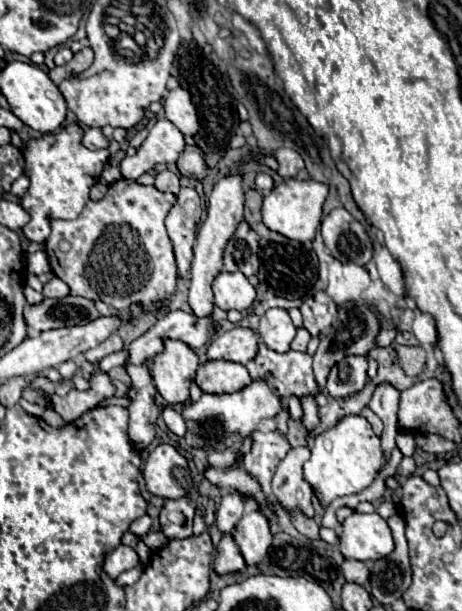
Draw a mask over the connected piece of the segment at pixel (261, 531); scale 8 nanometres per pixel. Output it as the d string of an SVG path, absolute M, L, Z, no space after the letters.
M262 510L244 514L236 528L232 530L232 536L248 566L256 566L266 556L272 544L268 518L262 514Z

